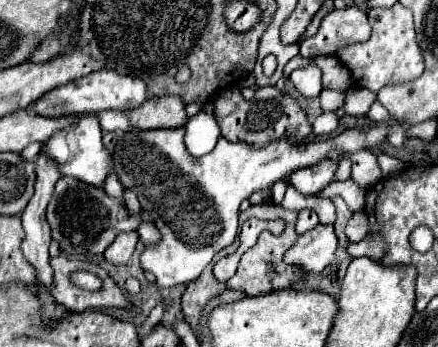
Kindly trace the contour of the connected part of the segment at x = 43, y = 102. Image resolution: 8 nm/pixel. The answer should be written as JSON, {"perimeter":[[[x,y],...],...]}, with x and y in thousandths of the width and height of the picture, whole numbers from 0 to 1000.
{"perimeter":[[[226,202],[203,219],[176,225],[171,236],[158,236],[121,265],[107,265],[94,288],[84,288],[75,317],[84,329],[112,334],[112,340],[158,334],[158,329],[203,329],[203,323],[226,329],[226,323],[253,317],[253,311],[304,317],[304,311],[317,311],[336,282],[340,282],[340,259],[326,231],[290,219],[290,213],[267,213],[263,202]]]}

